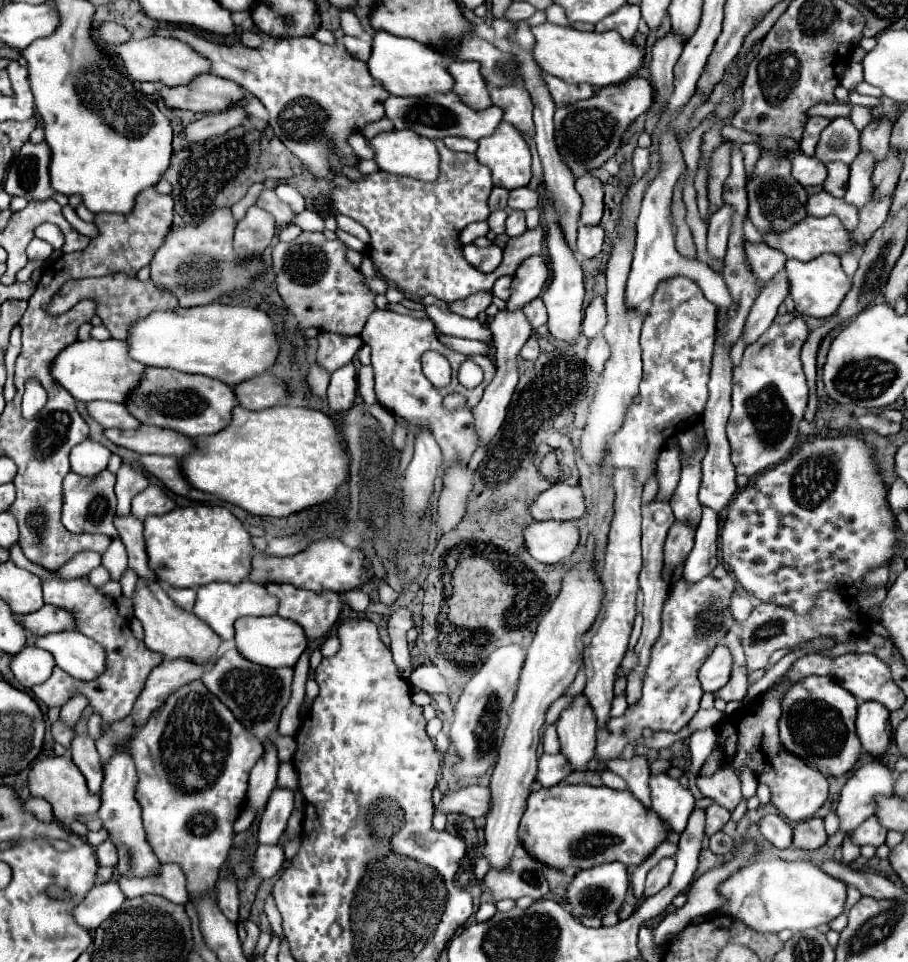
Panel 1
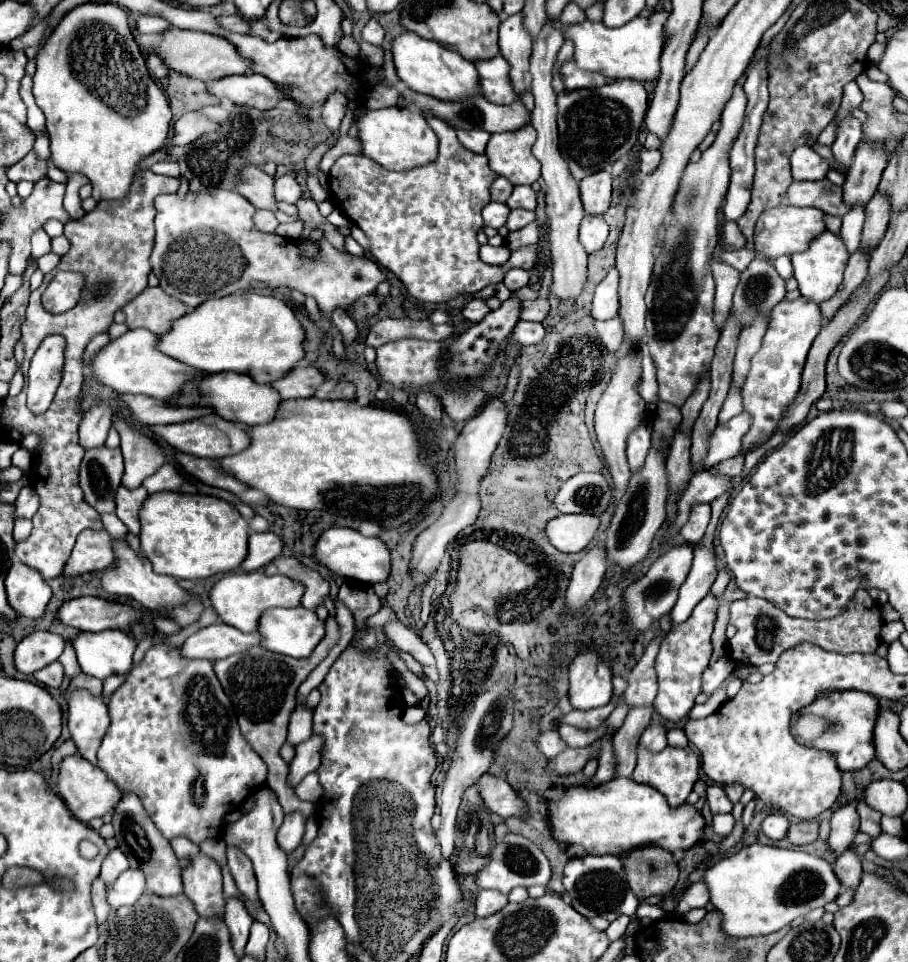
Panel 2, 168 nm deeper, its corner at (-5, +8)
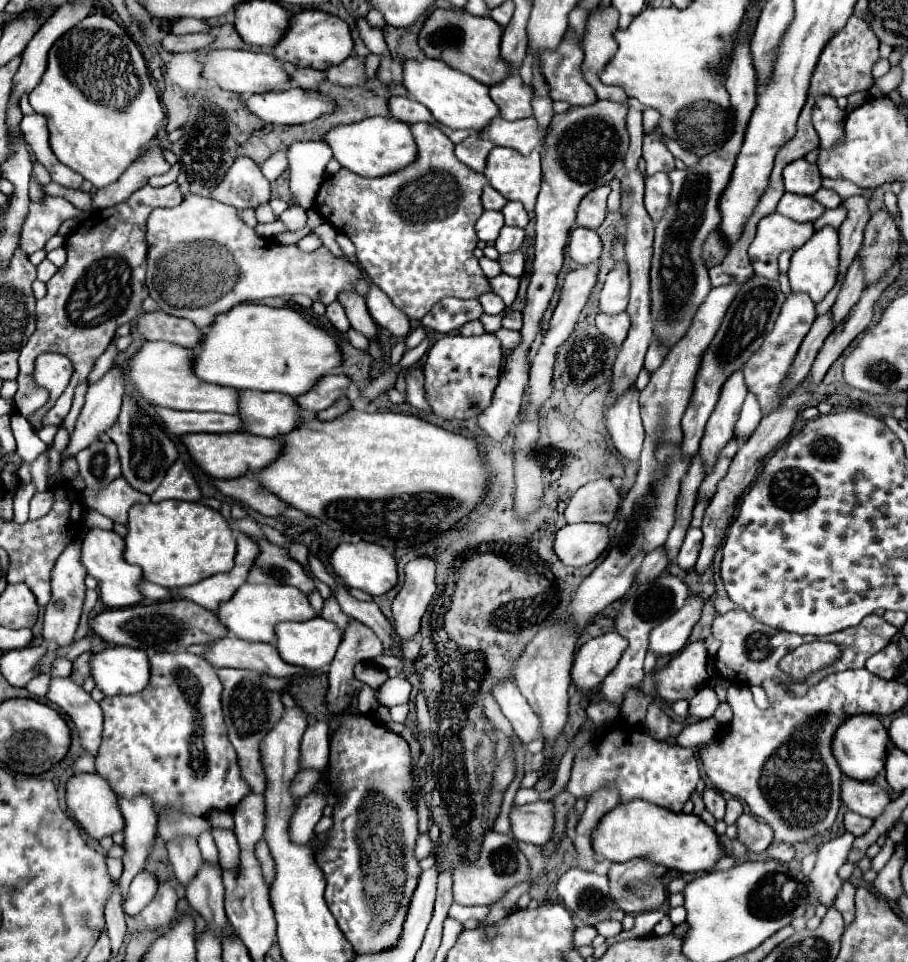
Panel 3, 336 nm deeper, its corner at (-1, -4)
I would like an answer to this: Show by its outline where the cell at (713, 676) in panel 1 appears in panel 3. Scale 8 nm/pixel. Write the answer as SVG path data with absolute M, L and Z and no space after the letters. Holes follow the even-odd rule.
M704 686L702 690L698 690L698 694L690 700L690 710L688 716L692 720L706 720L714 714L714 710L718 708L718 696L710 686Z

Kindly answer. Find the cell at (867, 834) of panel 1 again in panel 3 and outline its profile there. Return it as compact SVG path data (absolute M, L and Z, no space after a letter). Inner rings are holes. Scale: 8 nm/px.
M846 812L844 814L844 826L848 832L852 832L854 836L864 836L870 826L872 826L872 820L870 818L864 818L860 814L854 814L854 812Z

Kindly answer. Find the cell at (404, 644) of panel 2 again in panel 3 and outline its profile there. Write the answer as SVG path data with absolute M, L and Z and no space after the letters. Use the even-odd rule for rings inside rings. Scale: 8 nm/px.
M336 584L338 588L338 594L336 594L336 600L342 608L344 614L352 616L354 620L366 624L370 630L376 632L376 636L382 640L382 646L384 646L384 652L390 652L392 646L394 646L394 636L392 636L392 626L390 626L390 620L380 612L380 608L374 604L374 602L360 602L356 598L352 598L346 590L346 586L342 584Z

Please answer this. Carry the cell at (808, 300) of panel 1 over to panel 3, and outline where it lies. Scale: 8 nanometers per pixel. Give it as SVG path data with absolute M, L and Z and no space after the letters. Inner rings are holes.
M830 226L818 230L800 250L796 250L790 258L790 288L792 292L806 292L814 304L822 302L824 296L832 290L838 280L838 266L840 266L840 246L838 246L838 232Z

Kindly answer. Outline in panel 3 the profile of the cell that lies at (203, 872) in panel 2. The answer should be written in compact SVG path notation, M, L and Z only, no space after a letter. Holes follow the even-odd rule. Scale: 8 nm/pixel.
M180 838L172 844L168 844L168 856L170 856L170 862L172 862L174 874L176 874L176 878L182 886L188 886L188 882L204 866L198 844L192 838Z

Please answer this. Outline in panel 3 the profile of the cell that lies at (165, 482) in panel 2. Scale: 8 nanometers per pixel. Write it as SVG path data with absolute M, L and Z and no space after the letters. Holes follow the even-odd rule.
M176 460L164 480L160 482L160 486L154 490L154 494L150 496L152 502L162 502L162 500L188 500L188 502L198 502L202 498L200 488L194 480L194 474L184 466L182 460Z

